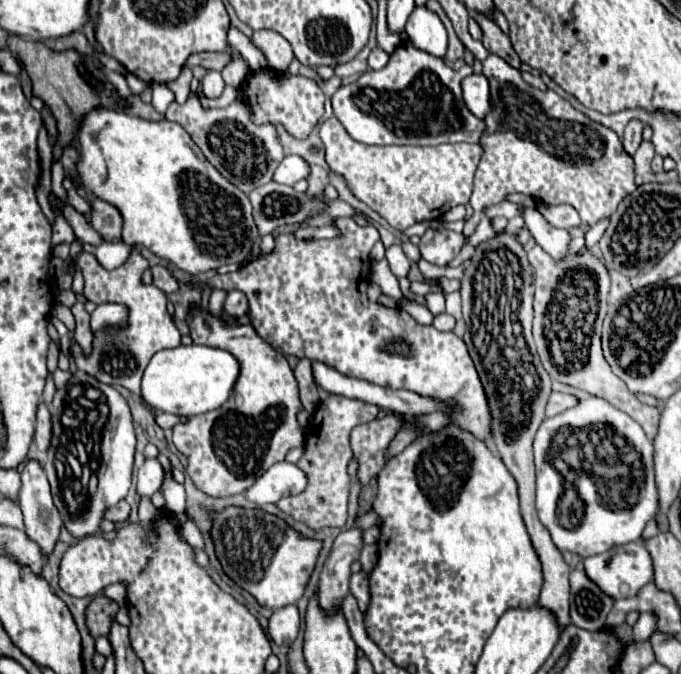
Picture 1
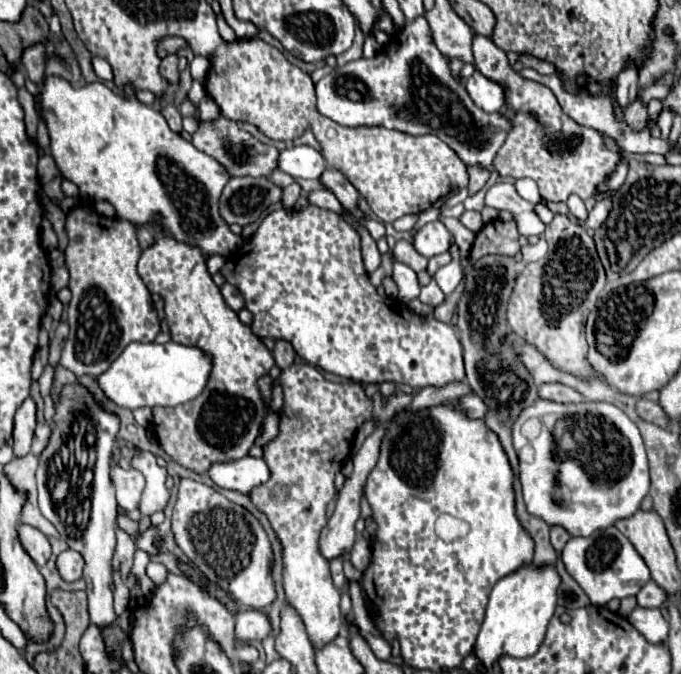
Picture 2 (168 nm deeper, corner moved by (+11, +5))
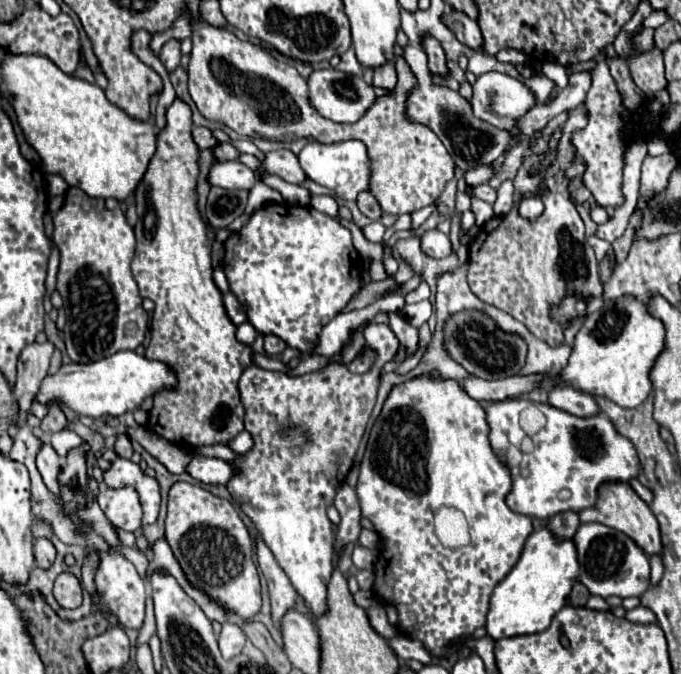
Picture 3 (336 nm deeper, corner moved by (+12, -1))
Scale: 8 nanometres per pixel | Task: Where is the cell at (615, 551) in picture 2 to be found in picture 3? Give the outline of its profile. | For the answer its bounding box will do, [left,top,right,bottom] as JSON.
[574,524,650,598]

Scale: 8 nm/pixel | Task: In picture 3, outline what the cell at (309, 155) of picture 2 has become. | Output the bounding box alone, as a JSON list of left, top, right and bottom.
[298,140,368,200]

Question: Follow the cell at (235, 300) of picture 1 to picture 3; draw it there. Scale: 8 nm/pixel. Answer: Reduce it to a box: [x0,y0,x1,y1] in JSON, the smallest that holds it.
[224,292,246,326]

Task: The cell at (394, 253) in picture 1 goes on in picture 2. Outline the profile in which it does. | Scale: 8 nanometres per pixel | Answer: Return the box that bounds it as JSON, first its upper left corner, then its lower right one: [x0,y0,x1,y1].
[393,262,421,304]

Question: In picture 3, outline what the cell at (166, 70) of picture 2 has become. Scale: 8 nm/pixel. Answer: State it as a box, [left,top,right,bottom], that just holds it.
[160,40,182,72]

